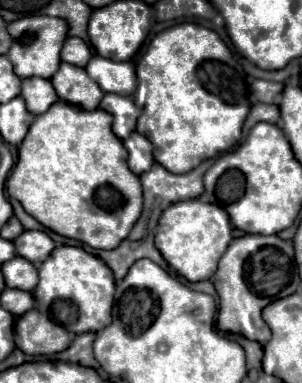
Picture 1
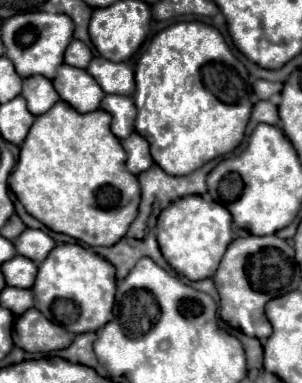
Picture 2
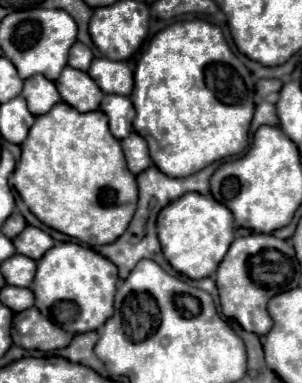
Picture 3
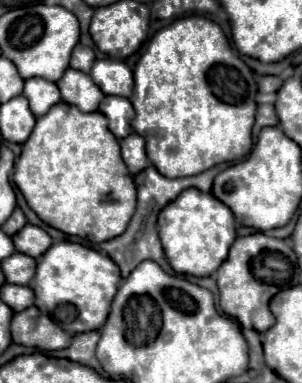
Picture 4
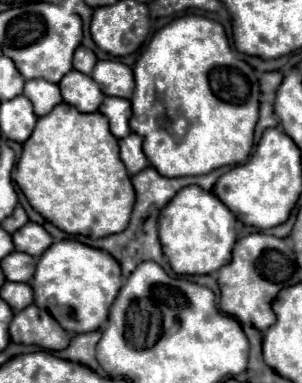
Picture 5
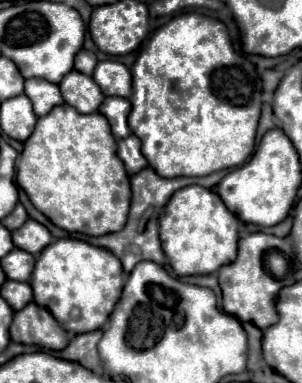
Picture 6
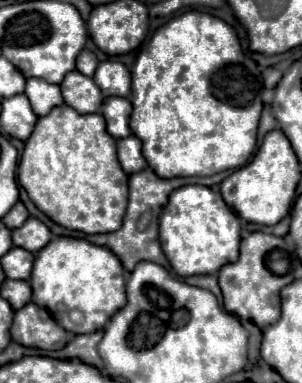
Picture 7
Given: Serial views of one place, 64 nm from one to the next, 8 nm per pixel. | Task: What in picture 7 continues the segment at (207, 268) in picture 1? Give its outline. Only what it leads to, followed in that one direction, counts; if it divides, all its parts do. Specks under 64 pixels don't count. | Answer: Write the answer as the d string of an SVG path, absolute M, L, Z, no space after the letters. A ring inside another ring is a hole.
M182 186L172 192L159 219L158 241L178 276L214 274L224 264L236 262L240 246L240 220L224 204L218 190L208 186Z

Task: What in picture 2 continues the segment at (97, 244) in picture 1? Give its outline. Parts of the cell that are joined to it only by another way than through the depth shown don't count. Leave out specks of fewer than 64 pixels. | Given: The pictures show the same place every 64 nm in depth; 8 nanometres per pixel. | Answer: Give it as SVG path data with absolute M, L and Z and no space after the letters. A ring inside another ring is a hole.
M64 100L56 102L46 114L36 116L26 140L20 146L18 164L8 178L10 190L16 194L28 214L40 220L46 228L68 234L92 248L114 246L138 216L140 204L138 178L126 172L124 148L120 140L112 136L110 120L112 116L108 116L104 110L80 114Z

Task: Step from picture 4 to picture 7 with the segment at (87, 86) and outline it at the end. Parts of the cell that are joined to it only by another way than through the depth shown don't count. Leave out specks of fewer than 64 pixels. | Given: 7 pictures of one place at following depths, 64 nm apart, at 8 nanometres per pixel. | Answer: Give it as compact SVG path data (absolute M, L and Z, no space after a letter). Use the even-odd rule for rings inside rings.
M78 70L68 72L68 76L62 80L60 88L62 88L64 102L80 114L98 112L98 108L104 100L104 96L102 96L100 88L96 86L96 82L88 76L80 74Z

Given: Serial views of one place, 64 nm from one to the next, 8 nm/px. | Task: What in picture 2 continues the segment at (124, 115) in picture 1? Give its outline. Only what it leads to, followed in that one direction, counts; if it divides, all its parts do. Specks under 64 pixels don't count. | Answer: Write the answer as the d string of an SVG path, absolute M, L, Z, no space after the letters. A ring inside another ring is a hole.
M106 94L102 100L102 110L112 114L112 132L116 138L128 138L134 130L136 120L136 106L132 98L120 94Z

